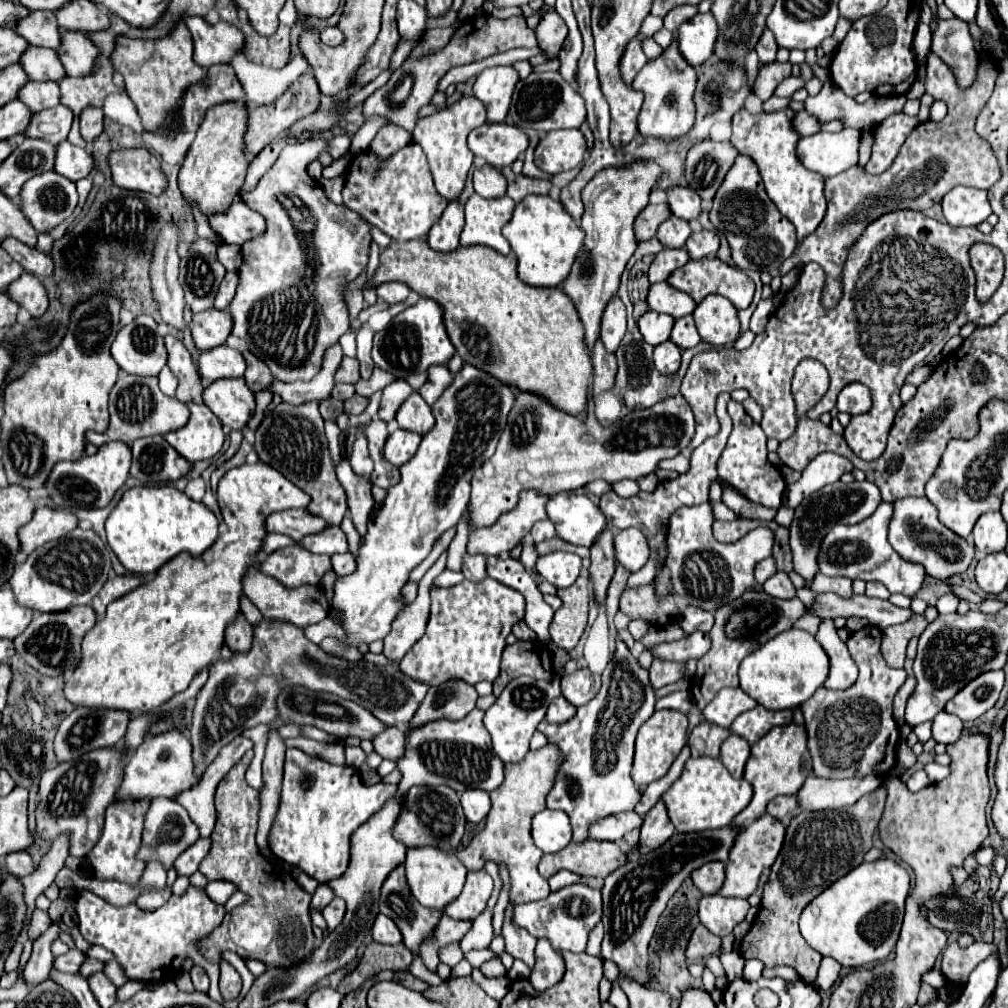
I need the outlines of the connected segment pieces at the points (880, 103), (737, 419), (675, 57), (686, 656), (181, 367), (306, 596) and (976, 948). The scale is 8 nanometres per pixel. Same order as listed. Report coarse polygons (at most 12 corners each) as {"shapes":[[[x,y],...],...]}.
{"shapes":[[[827,81],[805,111],[867,131],[899,113],[905,95],[857,103]],[[741,403],[717,461],[721,481],[753,503],[783,505],[785,481],[767,437]],[[675,41],[633,81],[639,135],[673,141],[695,123],[695,69]],[[703,631],[651,649],[667,661],[701,659],[711,649]],[[165,335],[177,399],[201,403],[201,377],[185,345]],[[251,569],[243,591],[263,619],[305,629],[327,617],[319,585],[287,589]],[[977,941],[961,949],[951,943],[943,951],[947,981],[963,985],[969,973],[997,945]]]}

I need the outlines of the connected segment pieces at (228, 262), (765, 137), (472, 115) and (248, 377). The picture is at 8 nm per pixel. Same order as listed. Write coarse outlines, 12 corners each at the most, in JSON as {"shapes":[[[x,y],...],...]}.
{"shapes":[[[239,245],[219,247],[221,265],[227,271],[239,269],[243,253]],[[793,109],[733,115],[799,245],[821,223],[825,177],[797,157]],[[477,97],[419,119],[413,141],[437,191],[457,201],[473,165],[467,135],[485,123]],[[243,353],[247,361],[245,381],[257,393],[271,389],[273,375],[253,353]]]}

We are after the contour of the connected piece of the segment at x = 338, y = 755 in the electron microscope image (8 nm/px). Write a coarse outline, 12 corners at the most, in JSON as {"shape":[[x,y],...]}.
{"shape":[[307,737],[287,739],[299,747],[333,765],[345,765],[343,743],[319,743]]}

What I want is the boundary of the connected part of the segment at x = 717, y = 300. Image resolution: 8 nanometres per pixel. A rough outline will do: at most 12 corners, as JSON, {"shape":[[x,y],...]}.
{"shape":[[707,295],[693,311],[701,341],[735,343],[737,309]]}

